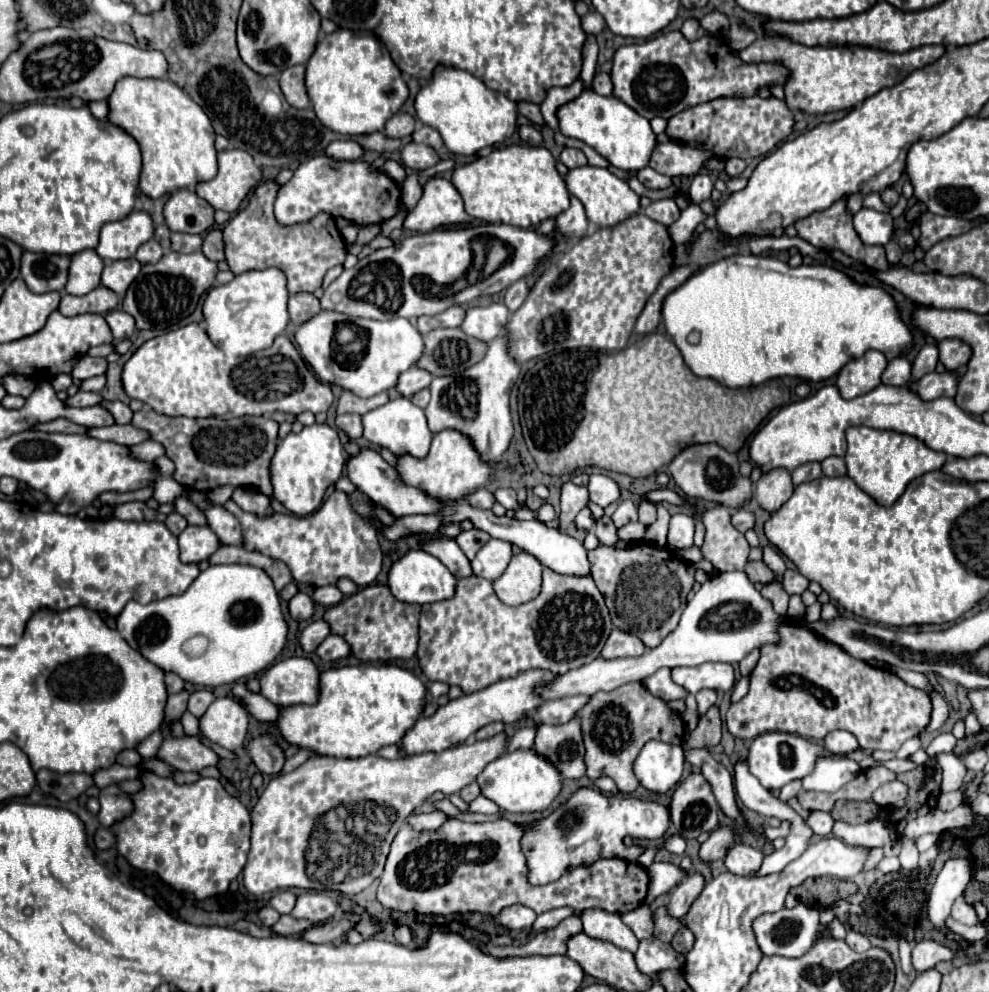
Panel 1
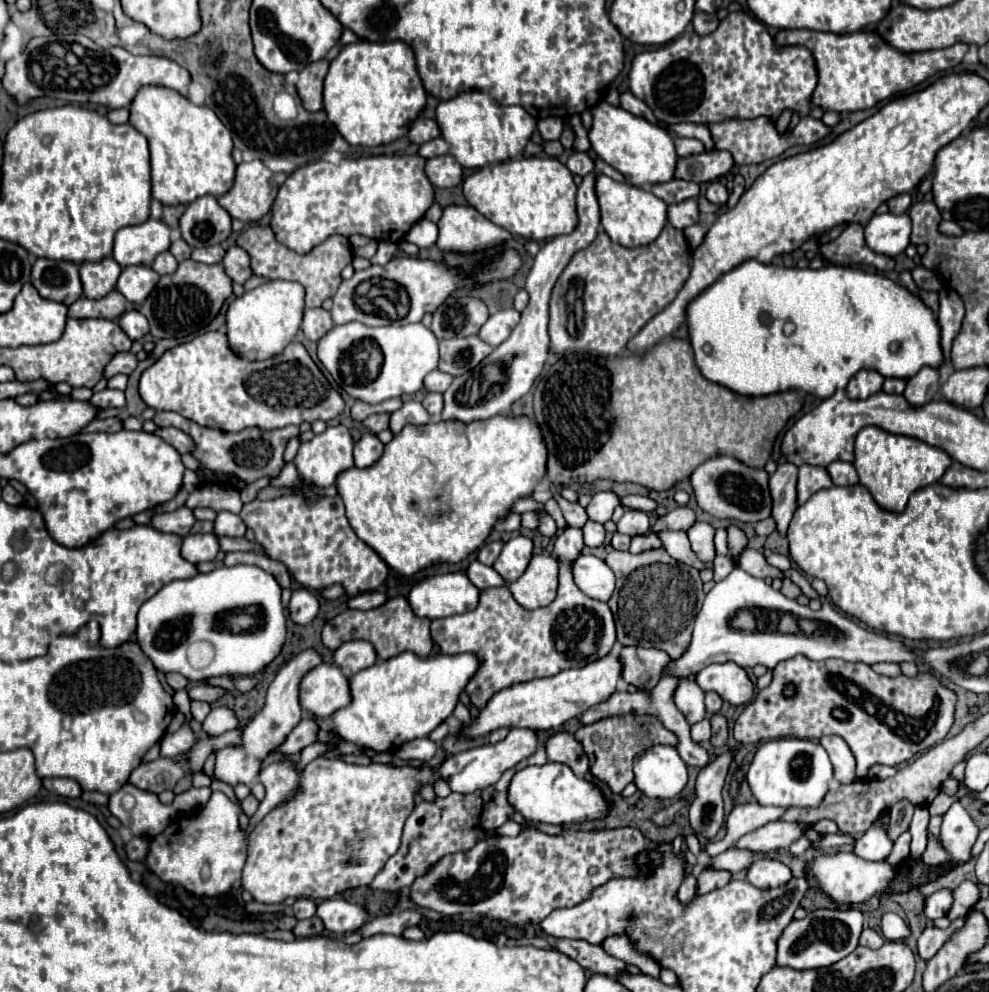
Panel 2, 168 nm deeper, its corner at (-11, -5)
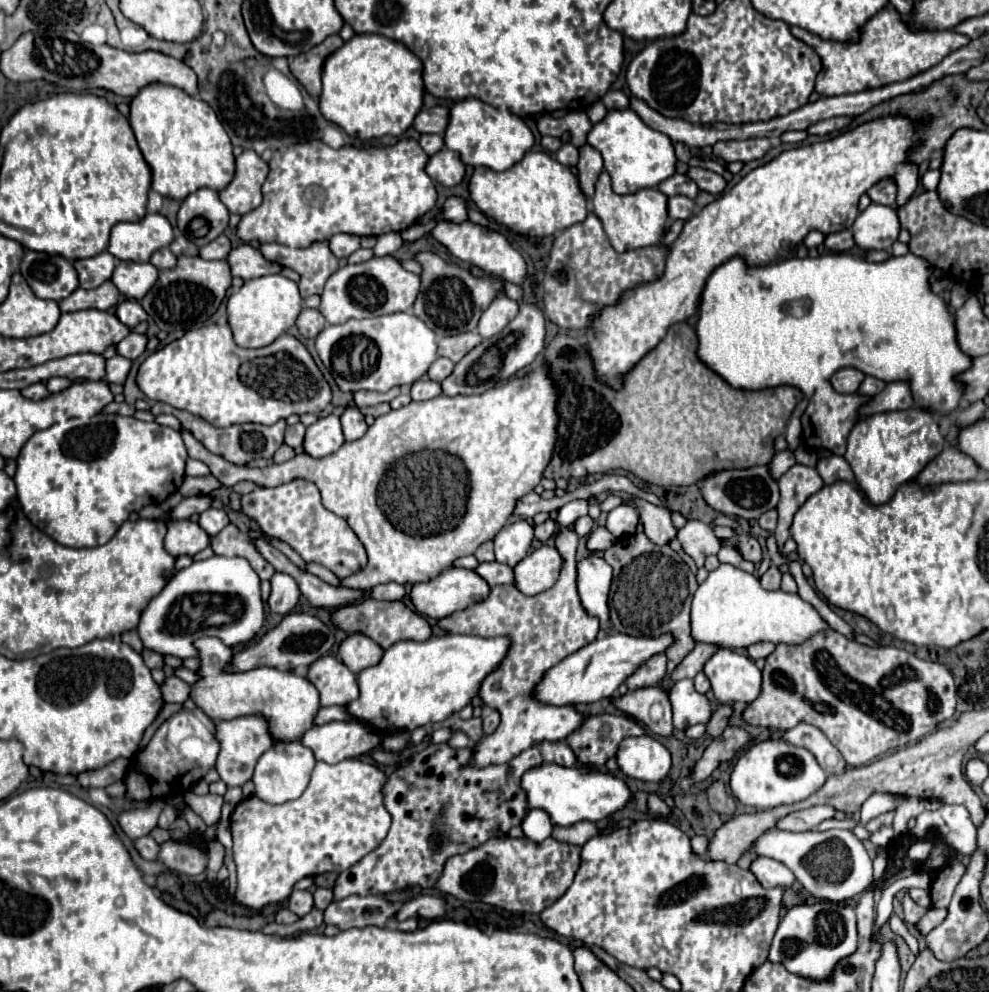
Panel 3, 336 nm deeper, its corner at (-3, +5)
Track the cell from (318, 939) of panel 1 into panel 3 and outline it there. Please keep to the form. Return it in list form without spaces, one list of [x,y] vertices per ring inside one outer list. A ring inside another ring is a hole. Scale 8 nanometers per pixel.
[[[418,895],[402,905],[402,909],[394,915],[394,921],[404,921],[408,917],[424,917],[424,919],[440,919],[444,915],[444,901],[434,895]]]

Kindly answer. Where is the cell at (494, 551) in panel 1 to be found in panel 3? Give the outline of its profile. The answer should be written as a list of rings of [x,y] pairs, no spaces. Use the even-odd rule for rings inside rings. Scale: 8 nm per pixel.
[[[518,519],[506,525],[494,539],[494,553],[496,561],[514,567],[518,561],[522,561],[530,549],[534,537],[534,529],[528,521]]]

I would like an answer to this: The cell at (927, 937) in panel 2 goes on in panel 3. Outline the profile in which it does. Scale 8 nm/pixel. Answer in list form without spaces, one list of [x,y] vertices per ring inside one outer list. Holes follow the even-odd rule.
[[[932,907],[932,909],[916,923],[916,931],[918,931],[920,935],[928,935],[936,925],[942,923],[944,917],[946,917],[946,909],[936,909],[936,907]]]

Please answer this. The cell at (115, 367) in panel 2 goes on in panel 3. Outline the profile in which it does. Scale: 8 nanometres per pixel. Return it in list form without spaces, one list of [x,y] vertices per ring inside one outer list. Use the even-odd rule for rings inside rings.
[[[130,333],[126,339],[122,339],[116,345],[116,353],[126,357],[126,359],[136,359],[144,349],[146,349],[146,335],[138,335],[138,333]]]

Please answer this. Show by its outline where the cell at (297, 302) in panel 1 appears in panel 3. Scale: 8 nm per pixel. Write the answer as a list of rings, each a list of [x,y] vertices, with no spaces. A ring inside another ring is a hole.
[[[304,307],[298,315],[298,321],[296,321],[296,327],[300,331],[302,337],[306,339],[314,339],[324,327],[326,327],[326,319],[324,315],[318,311],[318,309],[308,309]]]

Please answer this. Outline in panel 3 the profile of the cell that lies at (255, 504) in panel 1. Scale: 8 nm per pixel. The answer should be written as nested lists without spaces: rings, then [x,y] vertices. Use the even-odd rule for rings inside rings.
[[[206,475],[206,477],[186,477],[178,491],[182,493],[182,497],[194,497],[194,495],[210,495],[220,487],[222,483],[214,475]]]

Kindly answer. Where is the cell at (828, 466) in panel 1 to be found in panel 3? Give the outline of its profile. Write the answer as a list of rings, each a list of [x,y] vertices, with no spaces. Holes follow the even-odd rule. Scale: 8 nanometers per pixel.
[[[828,455],[828,457],[820,457],[818,465],[816,465],[820,477],[824,479],[826,485],[834,483],[834,481],[854,481],[854,473],[848,465],[848,461],[840,455]]]

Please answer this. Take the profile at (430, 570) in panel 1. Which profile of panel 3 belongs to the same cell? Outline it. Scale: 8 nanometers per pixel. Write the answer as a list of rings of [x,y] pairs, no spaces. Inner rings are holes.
[[[450,567],[450,569],[440,571],[440,575],[432,577],[430,581],[414,583],[414,587],[410,591],[410,601],[412,601],[412,605],[416,607],[416,611],[420,615],[430,617],[430,619],[442,619],[442,617],[446,617],[446,615],[450,615],[454,611],[466,609],[468,605],[486,599],[488,591],[490,591],[488,583],[480,575],[476,575],[474,571]]]

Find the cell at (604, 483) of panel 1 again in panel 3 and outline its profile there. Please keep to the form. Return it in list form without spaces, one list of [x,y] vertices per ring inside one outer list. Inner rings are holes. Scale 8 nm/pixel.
[[[574,499],[574,501],[566,503],[564,507],[560,507],[556,523],[562,527],[572,527],[574,521],[582,515],[588,515],[588,501],[586,499]]]

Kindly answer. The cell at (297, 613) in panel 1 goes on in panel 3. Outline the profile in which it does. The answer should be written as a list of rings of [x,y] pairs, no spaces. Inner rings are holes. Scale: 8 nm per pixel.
[[[274,573],[272,595],[268,599],[270,609],[282,615],[288,615],[298,605],[298,599],[300,599],[300,587],[296,587],[296,579],[292,579],[292,575]]]

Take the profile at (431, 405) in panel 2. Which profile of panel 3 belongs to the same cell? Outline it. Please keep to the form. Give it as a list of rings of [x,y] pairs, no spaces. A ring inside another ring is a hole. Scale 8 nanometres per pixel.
[[[418,379],[418,381],[412,385],[410,395],[412,395],[414,401],[426,401],[426,399],[434,399],[434,397],[442,395],[442,389],[440,389],[440,383],[436,383],[436,381]]]

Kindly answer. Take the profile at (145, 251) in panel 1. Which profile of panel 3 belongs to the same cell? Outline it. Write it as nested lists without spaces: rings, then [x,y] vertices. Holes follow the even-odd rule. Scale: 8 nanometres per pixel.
[[[162,247],[162,249],[158,249],[158,251],[152,255],[150,263],[152,263],[156,269],[170,269],[170,267],[176,265],[176,255],[172,255],[172,251],[170,251],[168,247]]]

